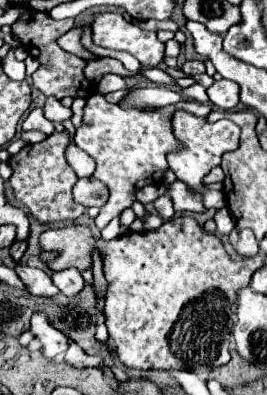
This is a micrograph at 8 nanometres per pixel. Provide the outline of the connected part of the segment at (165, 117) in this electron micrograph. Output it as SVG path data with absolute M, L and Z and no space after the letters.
M99 93L87 99L83 109L83 121L77 129L77 147L81 147L95 159L97 169L93 177L107 183L111 191L109 201L101 207L101 213L95 217L95 225L99 229L103 229L123 209L131 207L135 203L135 193L141 187L163 183L163 175L169 167L165 155L169 151L179 149L179 141L173 139L171 131L171 115L175 109L191 111L193 115L209 115L213 111L211 105L197 101L181 101L177 105L165 107L163 111L139 111L107 103L105 97Z

